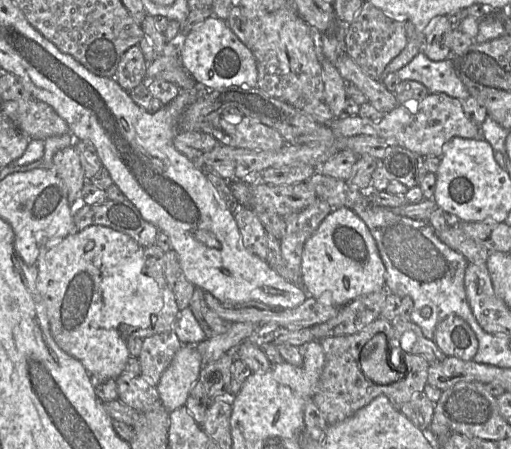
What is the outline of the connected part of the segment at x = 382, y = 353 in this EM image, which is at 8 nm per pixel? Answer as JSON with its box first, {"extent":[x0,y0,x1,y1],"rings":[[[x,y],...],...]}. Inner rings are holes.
{"extent":[360,334,404,385],"rings":[[[385,334],[374,335],[362,348],[360,368],[372,382],[386,385],[404,376],[404,369],[397,370],[389,364],[388,341]]]}

